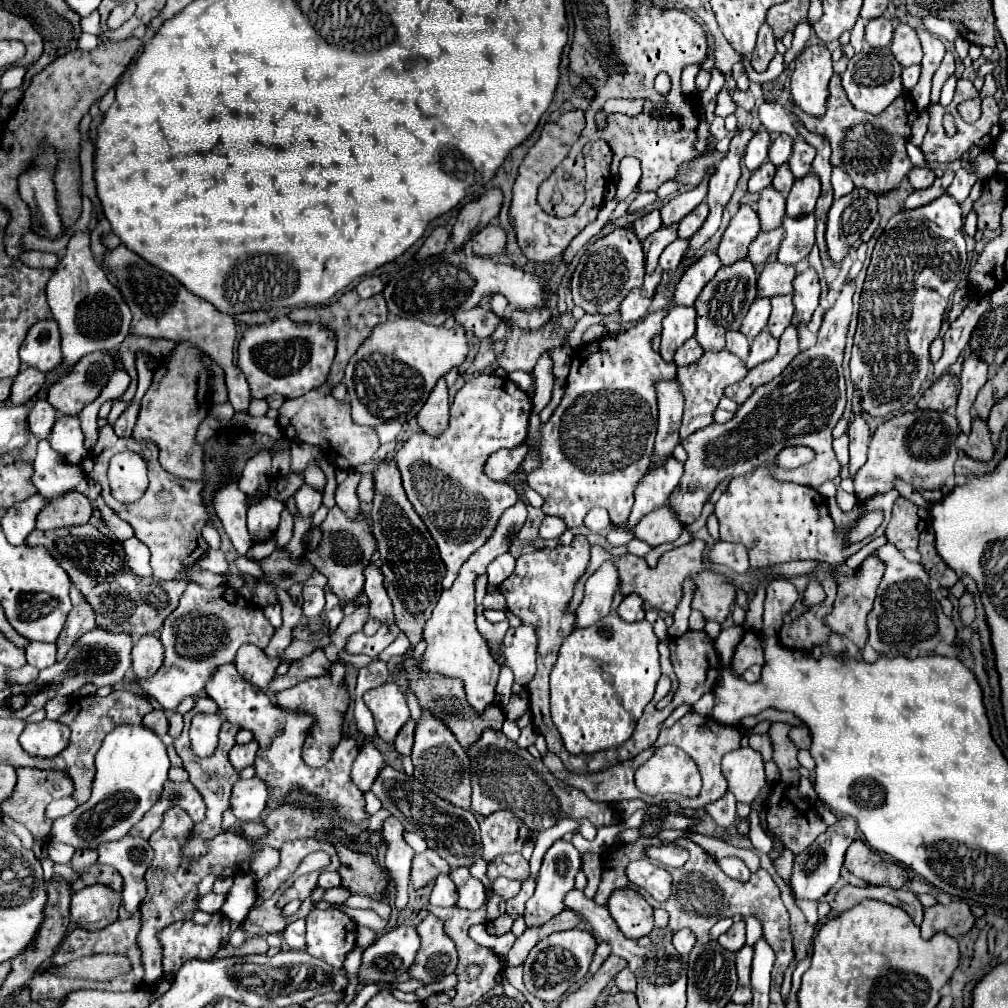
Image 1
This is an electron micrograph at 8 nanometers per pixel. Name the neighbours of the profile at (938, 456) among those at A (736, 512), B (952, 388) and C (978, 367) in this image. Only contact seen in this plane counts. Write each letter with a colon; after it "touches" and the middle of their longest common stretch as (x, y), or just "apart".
A: touches (857, 517)
B: touches (935, 409)
C: touches (957, 420)

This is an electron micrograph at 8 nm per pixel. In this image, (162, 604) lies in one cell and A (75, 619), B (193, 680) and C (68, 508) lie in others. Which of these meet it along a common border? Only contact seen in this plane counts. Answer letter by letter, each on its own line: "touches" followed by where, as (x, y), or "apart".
A: touches (93, 610)
B: touches (174, 609)
C: touches (61, 527)

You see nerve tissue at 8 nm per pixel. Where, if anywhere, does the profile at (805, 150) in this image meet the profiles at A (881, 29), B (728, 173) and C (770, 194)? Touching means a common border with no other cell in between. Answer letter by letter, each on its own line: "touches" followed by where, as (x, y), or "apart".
A: apart
B: apart
C: apart

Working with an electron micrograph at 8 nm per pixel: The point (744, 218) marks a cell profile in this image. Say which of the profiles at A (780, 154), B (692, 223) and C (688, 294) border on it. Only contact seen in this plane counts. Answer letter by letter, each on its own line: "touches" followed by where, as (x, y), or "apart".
A: apart
B: apart
C: touches (718, 257)

